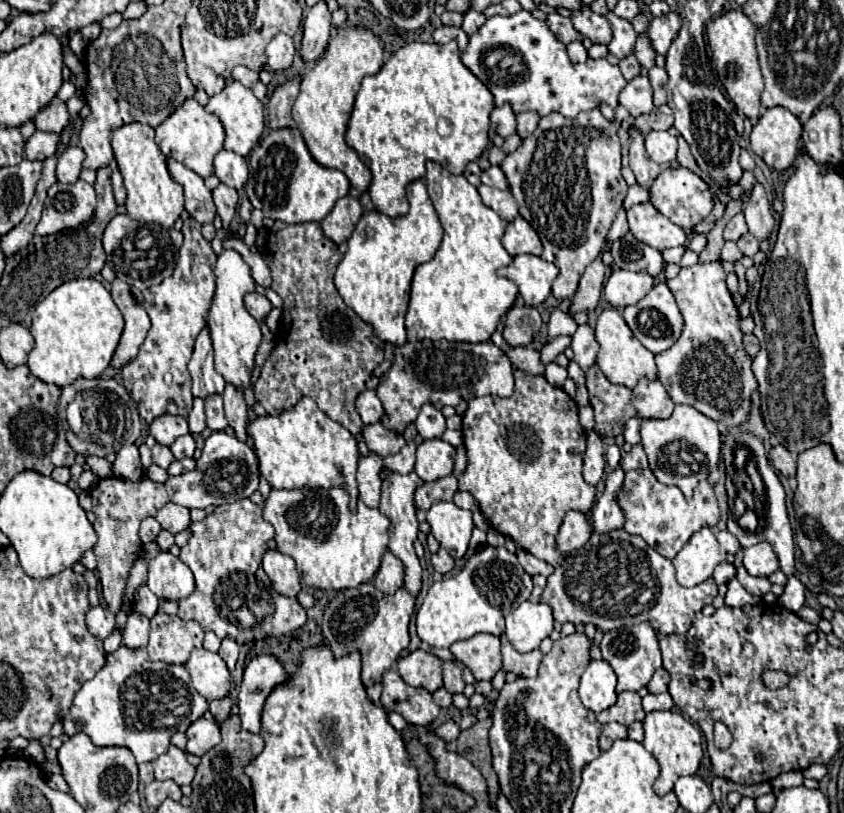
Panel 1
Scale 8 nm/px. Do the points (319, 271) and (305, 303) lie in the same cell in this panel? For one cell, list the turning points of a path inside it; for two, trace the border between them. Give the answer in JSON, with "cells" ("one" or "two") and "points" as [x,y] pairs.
{"cells":"one","points":[[308,267]]}

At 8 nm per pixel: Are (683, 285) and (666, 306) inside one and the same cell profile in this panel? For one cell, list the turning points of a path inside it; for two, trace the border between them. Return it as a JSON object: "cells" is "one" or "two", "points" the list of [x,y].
{"cells":"two","points":[[674,345],[682,337],[684,317],[682,312],[680,312],[680,307],[672,291],[668,288],[667,281]]}

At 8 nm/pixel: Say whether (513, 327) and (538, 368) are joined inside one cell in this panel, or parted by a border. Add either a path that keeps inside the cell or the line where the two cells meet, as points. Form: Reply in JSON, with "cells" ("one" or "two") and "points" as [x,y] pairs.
{"cells":"two","points":[[502,333],[504,336],[504,340],[512,348],[529,346]]}

